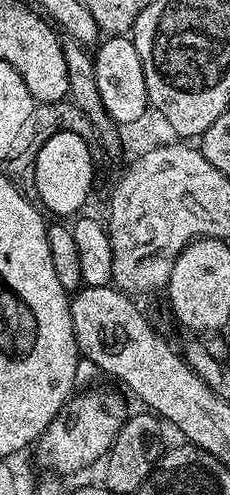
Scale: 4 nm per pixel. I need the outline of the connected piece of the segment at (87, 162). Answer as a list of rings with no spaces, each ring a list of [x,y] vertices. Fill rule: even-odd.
[[[54,132],[33,155],[36,190],[40,190],[42,208],[47,213],[50,211],[54,218],[81,213],[94,184],[94,156],[89,142],[78,132]]]

